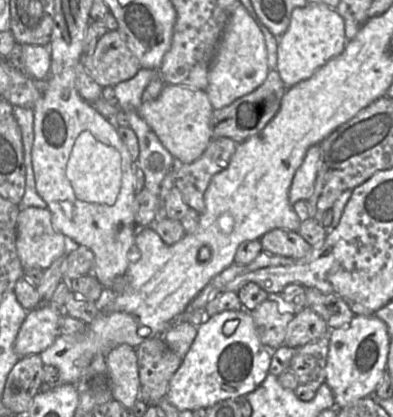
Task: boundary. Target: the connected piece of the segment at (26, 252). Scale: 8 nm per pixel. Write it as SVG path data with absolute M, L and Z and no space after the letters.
M28 207L20 210L16 225L16 249L24 269L39 267L48 268L56 259L66 255L70 249L70 242L52 224L50 210L39 207Z

